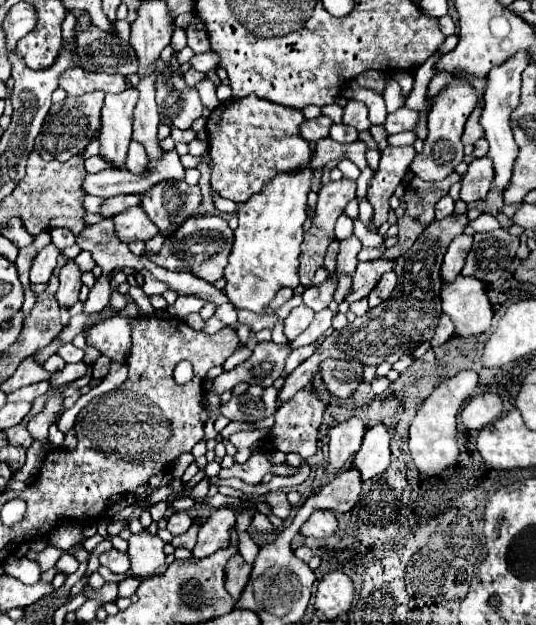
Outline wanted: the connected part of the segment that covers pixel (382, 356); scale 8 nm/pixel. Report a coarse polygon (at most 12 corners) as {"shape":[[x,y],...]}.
{"shape":[[466,215],[432,221],[396,259],[384,303],[334,331],[284,381],[288,401],[332,357],[396,363],[434,337],[438,275]]}

